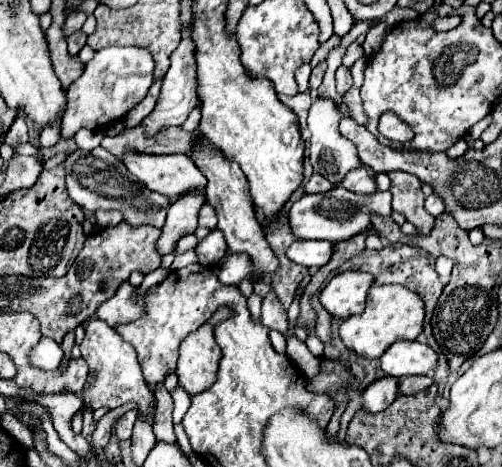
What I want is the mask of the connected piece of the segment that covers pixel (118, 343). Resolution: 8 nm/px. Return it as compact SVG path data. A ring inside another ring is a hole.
M88 320L84 338L80 342L80 352L82 352L82 358L88 362L90 370L96 372L96 382L84 386L84 406L86 408L112 410L128 400L134 400L140 408L140 414L146 418L152 418L154 392L148 388L148 384L142 376L140 364L136 360L136 350L128 342L122 342L122 336L114 328L110 328L102 320Z

